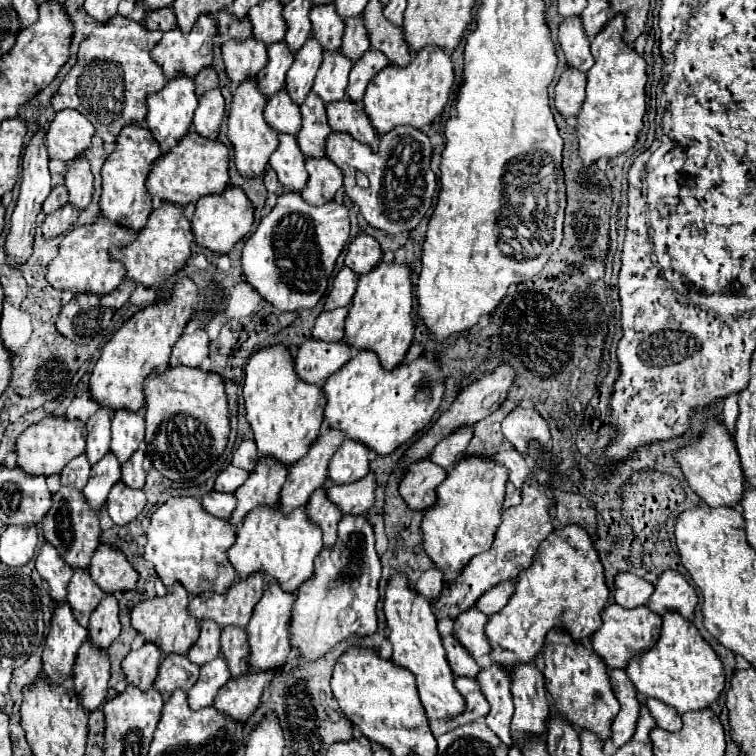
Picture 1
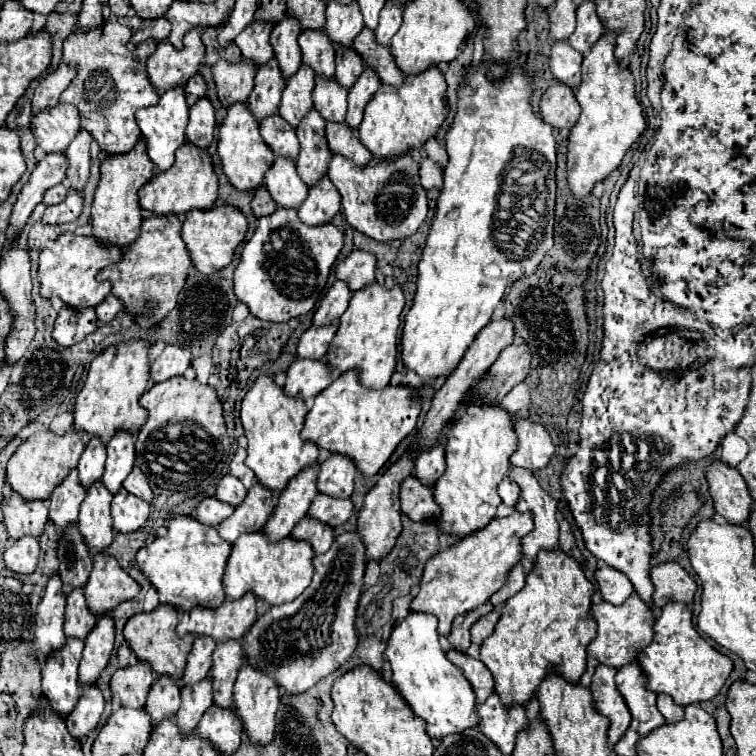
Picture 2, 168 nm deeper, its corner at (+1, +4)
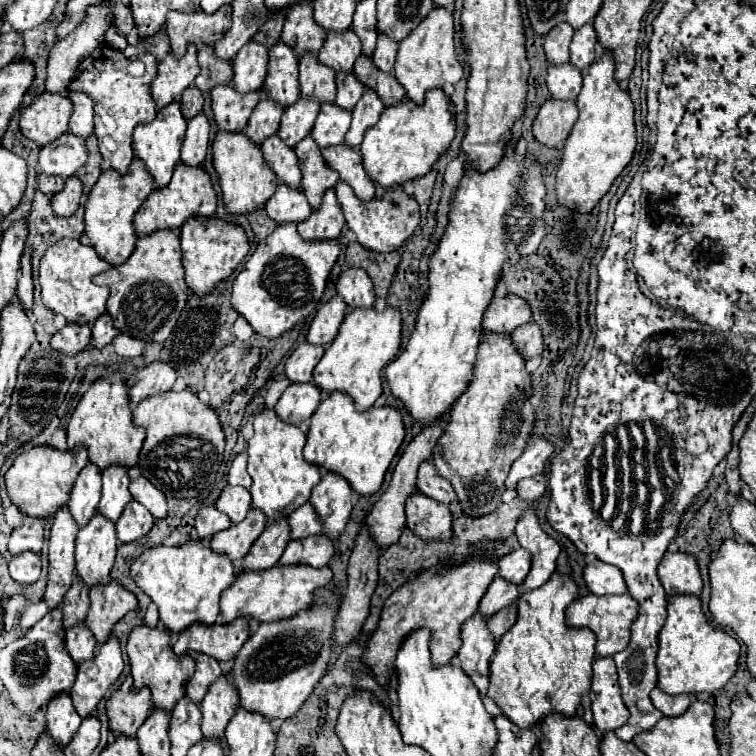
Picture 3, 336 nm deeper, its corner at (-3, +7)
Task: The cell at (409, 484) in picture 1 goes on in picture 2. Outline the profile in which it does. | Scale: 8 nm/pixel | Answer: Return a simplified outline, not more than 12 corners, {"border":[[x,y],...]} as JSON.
{"border":[[402,481],[402,511],[412,521],[440,517],[434,487]]}

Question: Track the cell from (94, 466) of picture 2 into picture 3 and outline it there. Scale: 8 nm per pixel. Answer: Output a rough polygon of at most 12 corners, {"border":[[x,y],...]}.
{"border":[[88,464],[68,500],[78,528],[96,514],[102,486],[100,470]]}

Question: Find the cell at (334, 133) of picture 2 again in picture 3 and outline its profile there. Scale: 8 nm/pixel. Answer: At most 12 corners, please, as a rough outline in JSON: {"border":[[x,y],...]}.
{"border":[[346,144],[322,150],[360,200],[376,186],[364,172],[360,152]]}

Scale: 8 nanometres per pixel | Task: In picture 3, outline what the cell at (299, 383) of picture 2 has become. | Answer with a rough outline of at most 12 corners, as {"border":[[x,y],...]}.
{"border":[[290,384],[276,402],[282,422],[302,426],[318,408],[322,392]]}

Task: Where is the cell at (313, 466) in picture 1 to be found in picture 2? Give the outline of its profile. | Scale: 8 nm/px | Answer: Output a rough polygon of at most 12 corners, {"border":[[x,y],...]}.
{"border":[[302,469],[280,493],[264,525],[272,541],[292,533],[318,495],[312,469]]}

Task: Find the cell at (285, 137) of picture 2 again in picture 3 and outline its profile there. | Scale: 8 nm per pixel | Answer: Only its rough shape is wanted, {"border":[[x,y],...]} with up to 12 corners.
{"border":[[278,136],[262,142],[264,162],[280,184],[298,188],[298,158]]}

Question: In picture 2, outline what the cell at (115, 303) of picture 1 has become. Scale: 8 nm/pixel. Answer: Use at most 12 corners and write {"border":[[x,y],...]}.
{"border":[[112,293],[96,307],[98,321],[112,321],[122,311],[122,301]]}

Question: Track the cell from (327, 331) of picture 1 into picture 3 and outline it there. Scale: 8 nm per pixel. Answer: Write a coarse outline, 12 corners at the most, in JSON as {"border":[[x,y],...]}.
{"border":[[300,344],[284,364],[290,384],[312,380],[322,346]]}

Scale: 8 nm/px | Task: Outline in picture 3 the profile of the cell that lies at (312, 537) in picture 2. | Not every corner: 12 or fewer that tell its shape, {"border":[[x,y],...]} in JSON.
{"border":[[326,536],[288,542],[278,564],[322,568],[334,556]]}

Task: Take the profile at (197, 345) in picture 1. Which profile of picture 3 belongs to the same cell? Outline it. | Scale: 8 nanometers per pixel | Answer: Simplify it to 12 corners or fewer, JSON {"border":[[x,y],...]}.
{"border":[[152,362],[134,374],[128,394],[132,406],[168,392],[176,370]]}

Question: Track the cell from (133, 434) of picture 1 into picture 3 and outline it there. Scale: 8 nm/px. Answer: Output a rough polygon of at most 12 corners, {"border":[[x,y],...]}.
{"border":[[128,470],[102,472],[98,512],[116,522],[132,500]]}

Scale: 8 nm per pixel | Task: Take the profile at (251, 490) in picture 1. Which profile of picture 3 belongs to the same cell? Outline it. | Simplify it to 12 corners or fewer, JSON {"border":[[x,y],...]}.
{"border":[[264,514],[214,534],[210,548],[238,564],[262,534]]}

